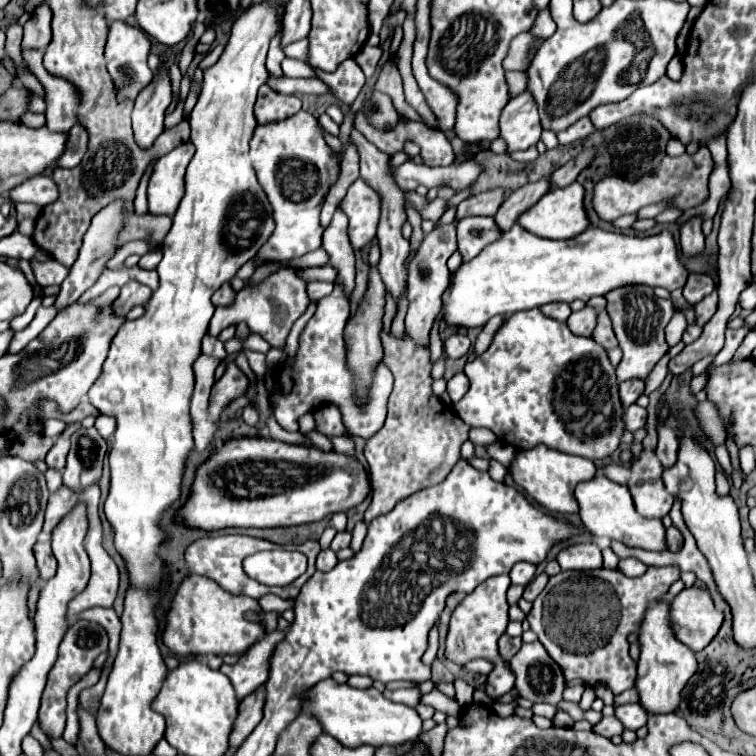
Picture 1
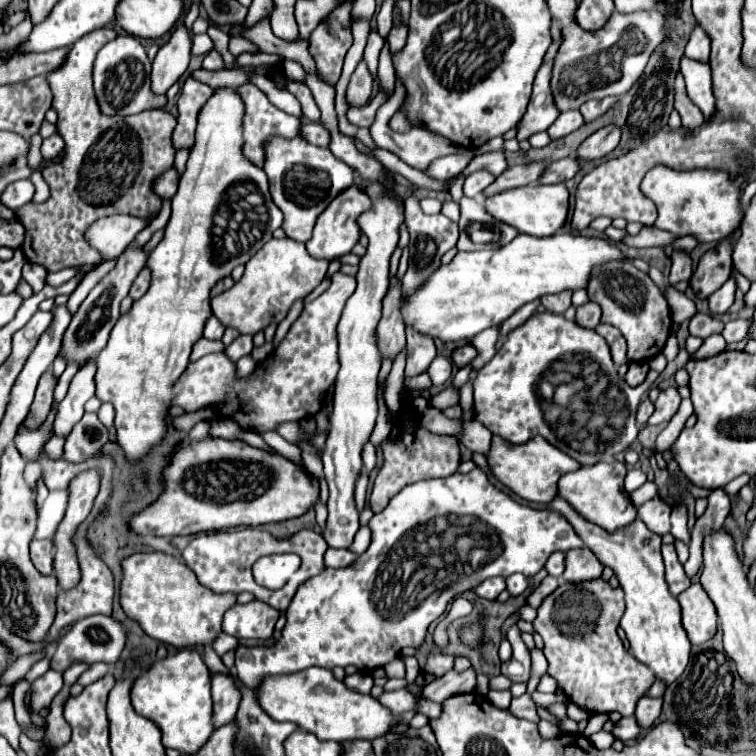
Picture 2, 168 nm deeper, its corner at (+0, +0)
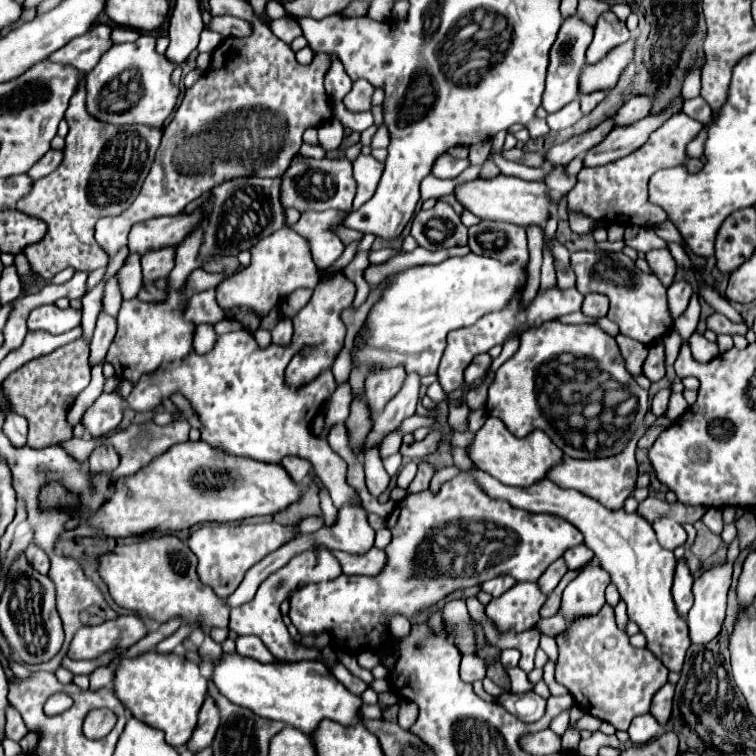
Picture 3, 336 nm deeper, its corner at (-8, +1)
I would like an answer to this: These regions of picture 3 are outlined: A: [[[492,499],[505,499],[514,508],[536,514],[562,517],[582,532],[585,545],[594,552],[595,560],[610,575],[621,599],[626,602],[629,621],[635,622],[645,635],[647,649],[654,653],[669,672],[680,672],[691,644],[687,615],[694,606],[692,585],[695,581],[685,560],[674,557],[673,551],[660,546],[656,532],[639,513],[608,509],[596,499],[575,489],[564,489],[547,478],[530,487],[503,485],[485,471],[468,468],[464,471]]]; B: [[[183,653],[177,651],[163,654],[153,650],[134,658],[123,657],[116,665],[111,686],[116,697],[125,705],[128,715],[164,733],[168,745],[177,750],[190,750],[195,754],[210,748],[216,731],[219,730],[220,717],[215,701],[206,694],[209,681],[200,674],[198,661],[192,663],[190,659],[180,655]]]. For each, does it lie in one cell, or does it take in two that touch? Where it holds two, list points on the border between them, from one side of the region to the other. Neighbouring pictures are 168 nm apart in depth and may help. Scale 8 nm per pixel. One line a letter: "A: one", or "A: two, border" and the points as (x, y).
A: two, border (677, 561), (670, 591), (675, 610), (682, 617), (686, 618)
B: two, border (207, 696), (199, 707), (198, 718), (190, 738), (182, 748)

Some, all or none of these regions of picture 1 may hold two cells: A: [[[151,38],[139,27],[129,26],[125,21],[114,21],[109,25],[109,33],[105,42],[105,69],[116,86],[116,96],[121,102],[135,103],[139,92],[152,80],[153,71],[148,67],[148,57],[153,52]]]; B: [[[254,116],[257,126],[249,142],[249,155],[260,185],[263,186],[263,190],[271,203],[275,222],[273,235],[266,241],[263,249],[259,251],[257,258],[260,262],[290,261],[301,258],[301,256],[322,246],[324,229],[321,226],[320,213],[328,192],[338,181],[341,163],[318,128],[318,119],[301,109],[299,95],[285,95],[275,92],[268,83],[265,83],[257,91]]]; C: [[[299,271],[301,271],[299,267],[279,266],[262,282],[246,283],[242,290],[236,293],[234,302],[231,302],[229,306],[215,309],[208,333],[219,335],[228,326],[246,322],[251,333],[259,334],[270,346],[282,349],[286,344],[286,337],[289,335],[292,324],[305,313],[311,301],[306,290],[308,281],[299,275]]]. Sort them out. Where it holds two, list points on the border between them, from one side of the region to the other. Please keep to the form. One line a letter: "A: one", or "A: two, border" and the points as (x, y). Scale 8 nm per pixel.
A: one
B: two, border (301, 109), (293, 116), (286, 117), (283, 120), (257, 125)
C: one

